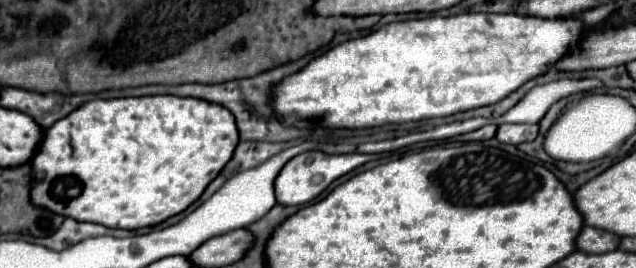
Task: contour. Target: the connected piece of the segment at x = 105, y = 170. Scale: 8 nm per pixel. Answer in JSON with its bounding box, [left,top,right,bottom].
[30,95,238,229]

